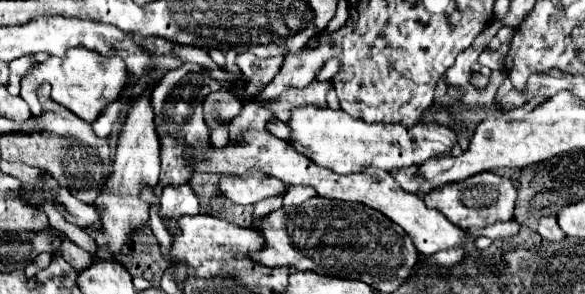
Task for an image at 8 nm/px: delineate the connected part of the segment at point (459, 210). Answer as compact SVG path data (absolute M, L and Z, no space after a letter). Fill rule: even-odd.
M479 173L461 183L445 185L443 189L437 189L423 197L427 207L441 211L453 225L457 225L461 229L467 229L473 225L487 227L497 221L509 221L513 217L515 199L517 199L517 191L515 191L513 183L507 177L501 177L495 173Z

